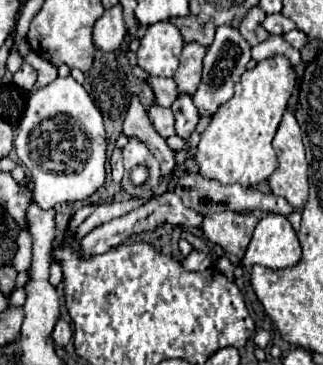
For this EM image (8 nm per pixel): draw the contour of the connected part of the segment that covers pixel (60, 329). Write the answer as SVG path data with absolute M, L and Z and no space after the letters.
M57 320L55 328L53 328L53 340L57 346L67 346L67 342L71 340L71 326L65 322L65 320Z

